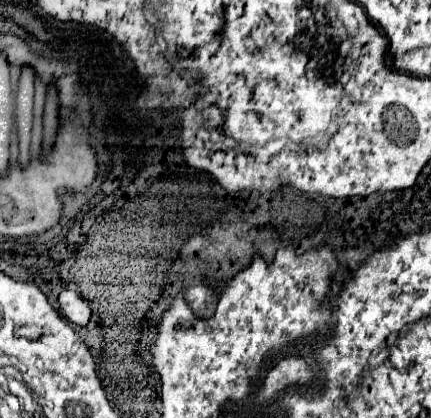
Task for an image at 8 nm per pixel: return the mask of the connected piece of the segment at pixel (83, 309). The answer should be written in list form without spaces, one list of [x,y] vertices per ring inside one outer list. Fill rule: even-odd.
[[[70,289],[62,291],[60,297],[58,297],[58,303],[60,303],[60,309],[62,309],[62,313],[66,315],[68,321],[72,321],[72,323],[76,323],[80,327],[90,323],[92,311],[90,311],[88,303],[84,299],[80,299],[74,291],[70,291]]]

